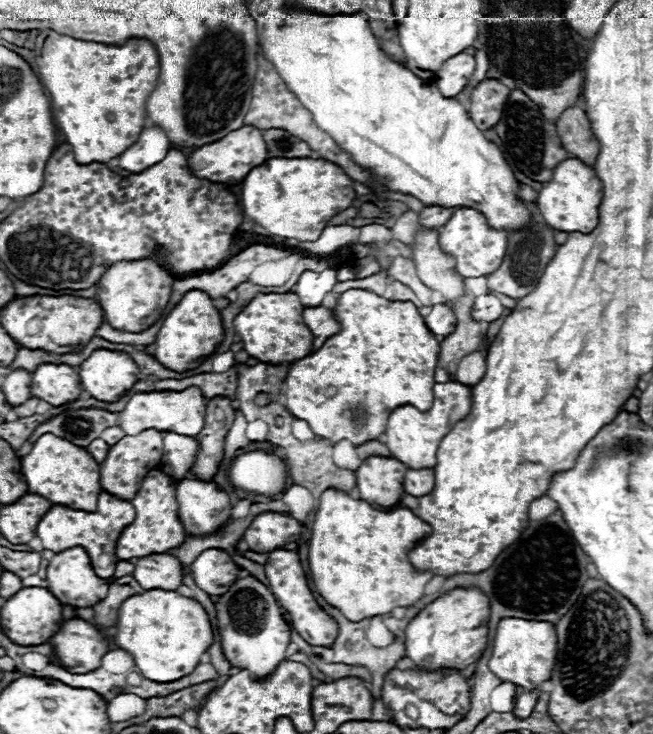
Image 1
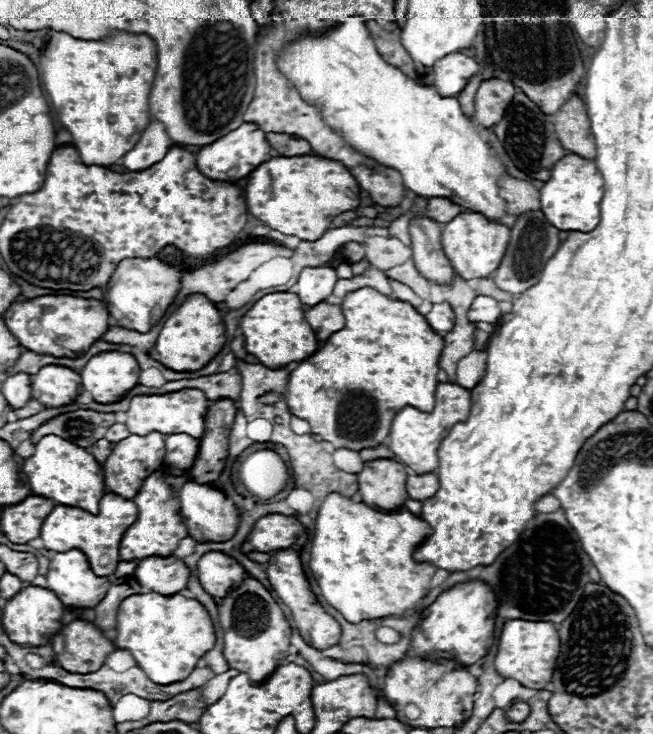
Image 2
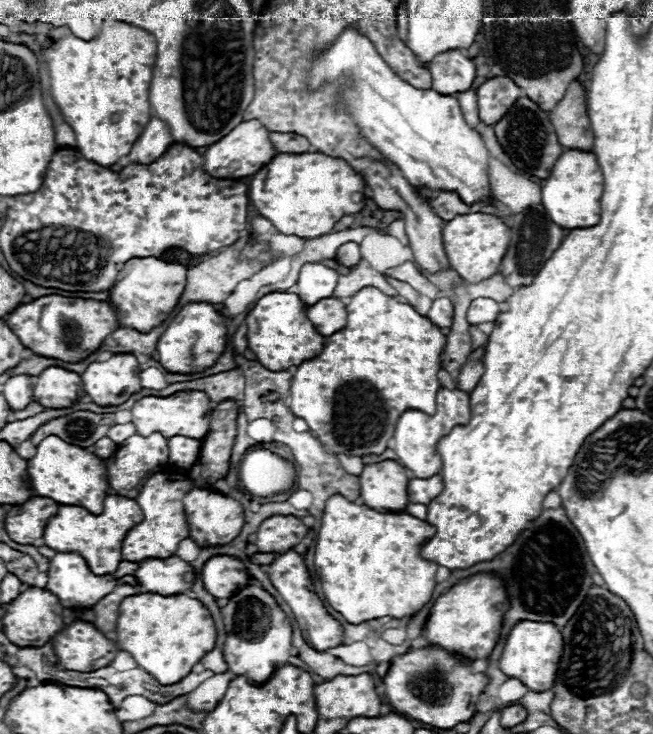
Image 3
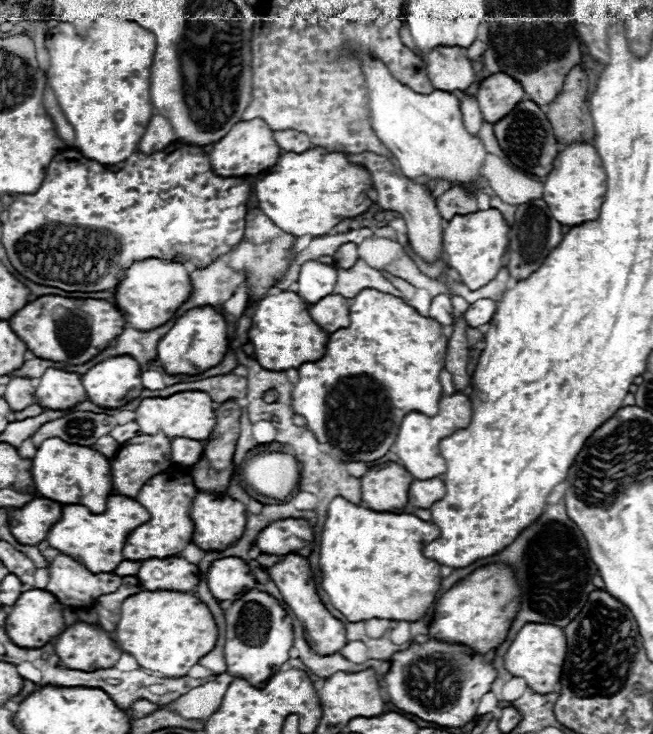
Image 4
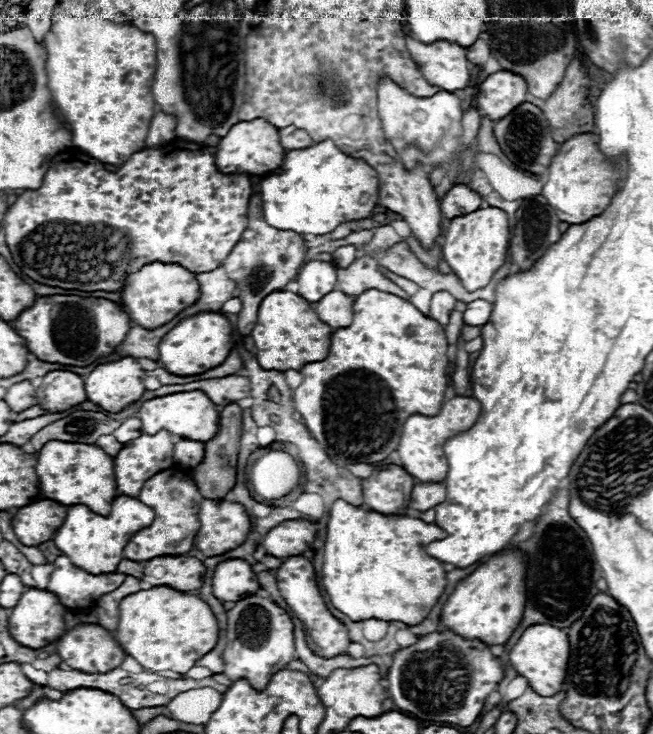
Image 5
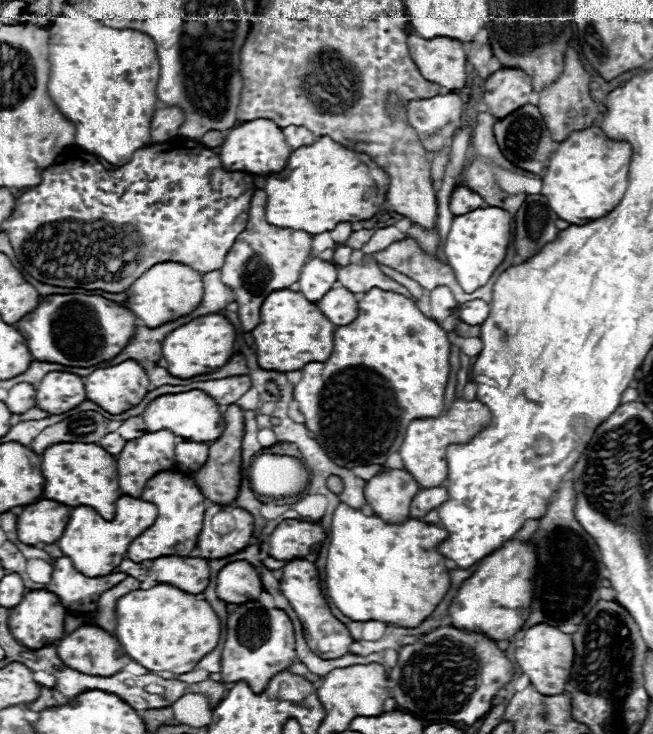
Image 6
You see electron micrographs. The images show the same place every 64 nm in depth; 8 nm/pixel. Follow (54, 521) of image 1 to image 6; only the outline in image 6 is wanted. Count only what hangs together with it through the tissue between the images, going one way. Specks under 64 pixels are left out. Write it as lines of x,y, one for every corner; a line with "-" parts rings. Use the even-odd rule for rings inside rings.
122,496
118,500
116,516
112,520
104,520
90,506
76,506
70,512
70,520
66,524
64,534
58,540
58,546
64,552
64,556
72,560
76,570
80,570
82,574
104,576
104,574
114,572
120,566
132,538
136,538
136,534
142,534
148,526
152,526
156,516
158,516
156,506
140,498
132,498
132,496

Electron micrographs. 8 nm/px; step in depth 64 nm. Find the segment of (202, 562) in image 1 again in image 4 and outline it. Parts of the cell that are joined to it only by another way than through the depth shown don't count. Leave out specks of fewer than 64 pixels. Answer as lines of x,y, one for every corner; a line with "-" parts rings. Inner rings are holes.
240,558
214,560
206,572
206,582
216,600
236,600
242,592
256,586
248,564

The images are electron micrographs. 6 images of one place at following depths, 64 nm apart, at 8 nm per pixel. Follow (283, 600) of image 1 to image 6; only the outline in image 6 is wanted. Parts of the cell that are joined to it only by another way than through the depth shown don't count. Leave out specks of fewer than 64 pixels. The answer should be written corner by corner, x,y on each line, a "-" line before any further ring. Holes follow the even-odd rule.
304,558
288,560
288,564
282,568
280,590
288,598
296,616
300,618
300,622
304,626
304,632
306,632
306,642
308,642
308,646
314,654
328,660
328,658
340,658
340,656
350,652
350,644
354,640
352,640
348,628
338,618
332,616
332,612
328,608
328,602
326,602
326,598
322,596
322,590
320,590
318,568
312,562
304,560

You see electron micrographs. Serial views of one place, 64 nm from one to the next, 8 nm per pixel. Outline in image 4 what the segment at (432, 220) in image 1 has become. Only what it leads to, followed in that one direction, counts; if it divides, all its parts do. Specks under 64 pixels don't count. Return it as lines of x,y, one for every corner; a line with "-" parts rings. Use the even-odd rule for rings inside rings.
454,186
436,198
436,208
444,220
452,220
456,214
476,212
476,196
468,194
464,188

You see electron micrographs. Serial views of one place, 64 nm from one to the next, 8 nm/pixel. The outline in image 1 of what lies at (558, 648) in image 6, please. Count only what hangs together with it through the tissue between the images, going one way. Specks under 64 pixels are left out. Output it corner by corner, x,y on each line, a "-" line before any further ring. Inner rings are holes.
502,618
494,634
492,656
488,660
488,668
502,682
512,682
516,686
522,686
524,690
534,690
542,682
550,680
556,654
558,654
558,638
556,638
556,630
552,622

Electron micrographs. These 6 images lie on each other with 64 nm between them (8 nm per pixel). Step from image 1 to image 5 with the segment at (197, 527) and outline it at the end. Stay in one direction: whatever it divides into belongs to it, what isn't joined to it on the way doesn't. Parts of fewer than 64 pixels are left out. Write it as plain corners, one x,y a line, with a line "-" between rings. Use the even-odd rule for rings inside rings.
204,498
198,510
200,530
194,538
194,546
208,558
224,554
246,540
250,530
250,516
242,504
226,500

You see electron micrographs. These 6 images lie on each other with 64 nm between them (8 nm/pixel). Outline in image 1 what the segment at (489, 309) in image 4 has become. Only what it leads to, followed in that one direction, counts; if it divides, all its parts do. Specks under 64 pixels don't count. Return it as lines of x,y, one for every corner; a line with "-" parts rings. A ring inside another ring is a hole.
484,294
484,296
476,298
474,308
472,308
472,316
480,322
494,322
502,316
502,310
504,310
504,306
494,294

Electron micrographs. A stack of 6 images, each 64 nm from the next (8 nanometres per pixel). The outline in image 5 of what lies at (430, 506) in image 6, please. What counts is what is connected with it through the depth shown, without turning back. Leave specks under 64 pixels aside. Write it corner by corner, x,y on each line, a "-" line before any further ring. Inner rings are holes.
416,482
414,488
412,488
410,508
424,512
424,510
430,510
430,508
434,508
436,504
444,502
444,498
446,498
446,488
444,488
444,484
440,484
440,482
430,482
430,484

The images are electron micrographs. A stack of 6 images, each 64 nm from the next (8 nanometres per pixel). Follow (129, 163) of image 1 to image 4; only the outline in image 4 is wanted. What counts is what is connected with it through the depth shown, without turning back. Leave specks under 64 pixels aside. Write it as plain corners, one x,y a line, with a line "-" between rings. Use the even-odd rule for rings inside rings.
156,114
148,122
146,132
140,138
136,152
138,154
156,154
156,152
164,150
168,144
172,144
174,140
176,140
176,136
174,136
174,130
172,130
170,122
164,116

